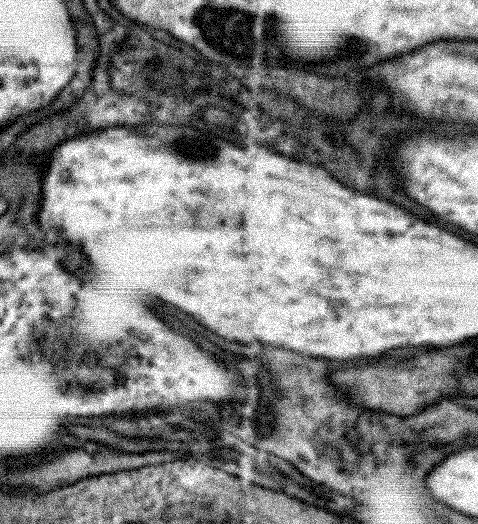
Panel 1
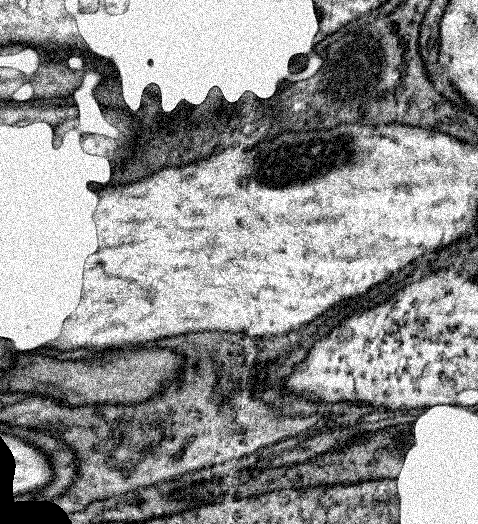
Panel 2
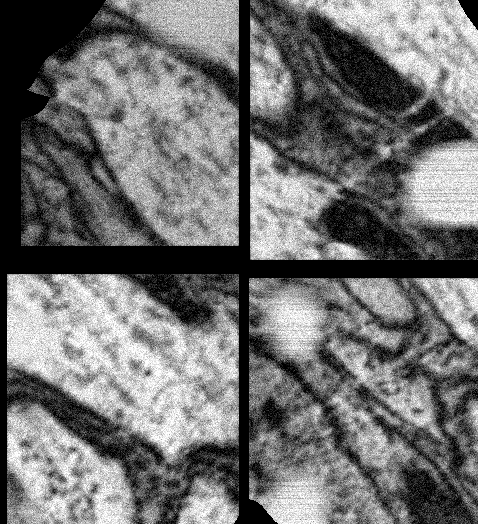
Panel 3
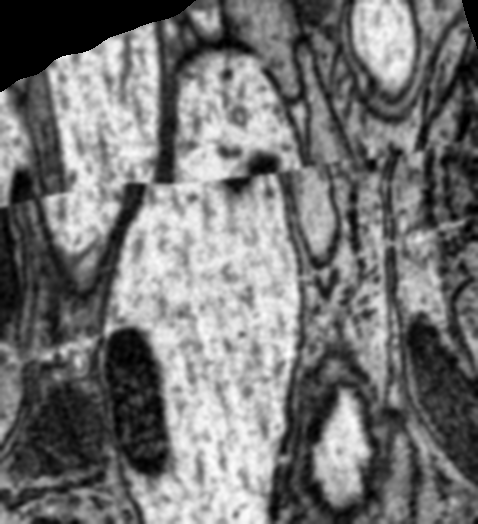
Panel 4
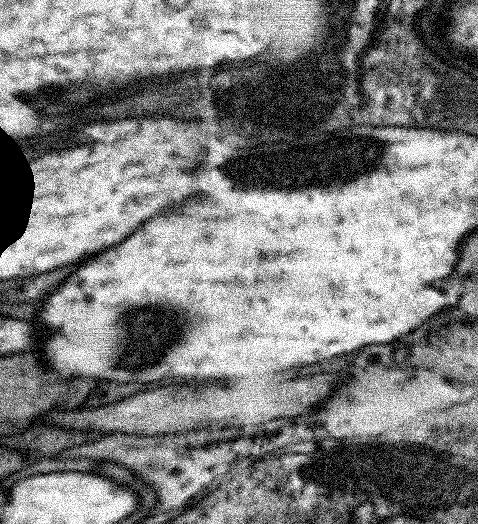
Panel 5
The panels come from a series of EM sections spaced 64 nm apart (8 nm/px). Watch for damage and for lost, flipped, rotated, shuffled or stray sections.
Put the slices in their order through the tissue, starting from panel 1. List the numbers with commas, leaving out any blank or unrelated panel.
1, 2, 3, 4, 5

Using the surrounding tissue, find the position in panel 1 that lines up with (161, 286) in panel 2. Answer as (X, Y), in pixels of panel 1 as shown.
(330, 302)

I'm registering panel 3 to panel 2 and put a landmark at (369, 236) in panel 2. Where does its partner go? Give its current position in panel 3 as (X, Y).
(128, 368)

